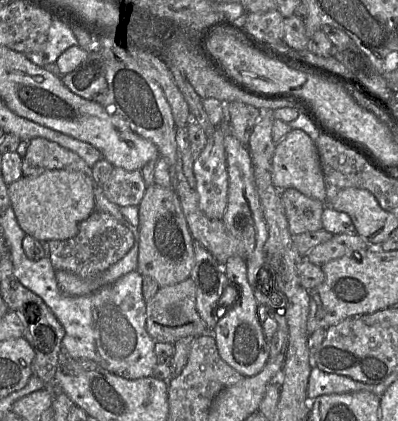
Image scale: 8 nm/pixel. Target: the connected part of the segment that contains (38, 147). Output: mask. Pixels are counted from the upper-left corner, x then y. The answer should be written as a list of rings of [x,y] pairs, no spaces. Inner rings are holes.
[[[44,138],[28,141],[22,156],[22,176],[36,176],[55,169],[76,170],[91,175],[91,167],[76,153]]]

